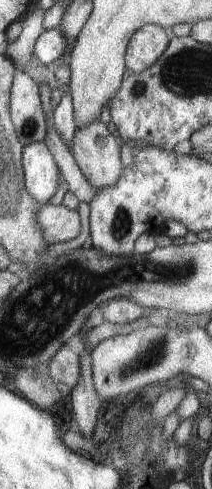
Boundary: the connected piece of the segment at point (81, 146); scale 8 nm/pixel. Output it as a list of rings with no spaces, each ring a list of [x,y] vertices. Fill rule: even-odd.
[[[96,118],[89,126],[76,127],[72,141],[71,154],[87,181],[97,190],[114,186],[123,163],[119,161],[119,143],[107,125]]]

